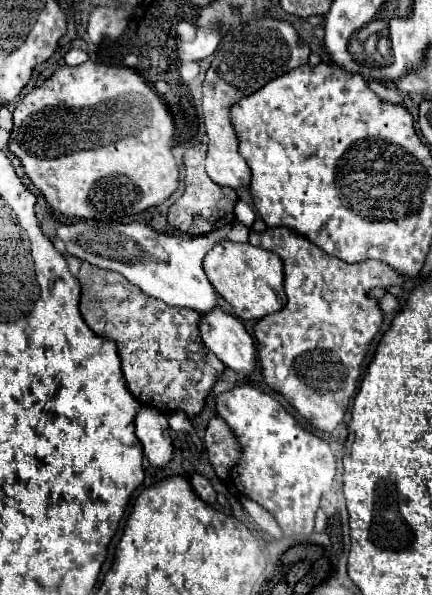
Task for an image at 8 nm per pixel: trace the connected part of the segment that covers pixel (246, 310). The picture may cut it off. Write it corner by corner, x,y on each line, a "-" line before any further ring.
222,241
204,257
204,271
212,287
232,305
234,313
242,321
256,321
264,315
280,311
286,305
282,261
272,251
254,247
250,243

